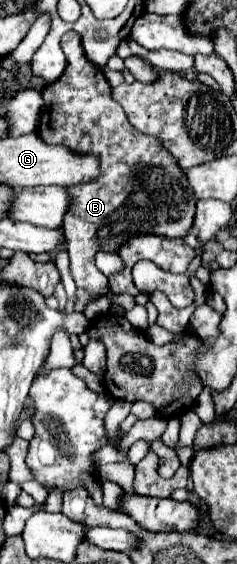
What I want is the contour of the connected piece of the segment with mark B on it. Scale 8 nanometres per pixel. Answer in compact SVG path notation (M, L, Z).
M66 32L62 36L62 50L66 54L68 64L64 74L42 90L44 106L38 124L38 134L46 144L64 144L76 154L96 154L96 158L100 160L100 174L96 180L88 184L68 186L68 196L72 196L72 208L68 208L68 216L64 216L64 224L62 224L62 232L66 236L66 244L70 252L70 272L74 282L78 288L88 288L88 292L96 292L96 290L104 290L108 284L108 278L100 274L94 266L94 254L102 250L100 244L122 244L124 238L142 232L182 238L192 228L196 196L184 172L176 166L176 160L160 144L160 140L136 132L136 128L128 122L122 106L110 98L112 88L104 72L84 56L84 48L80 44L78 32Z

